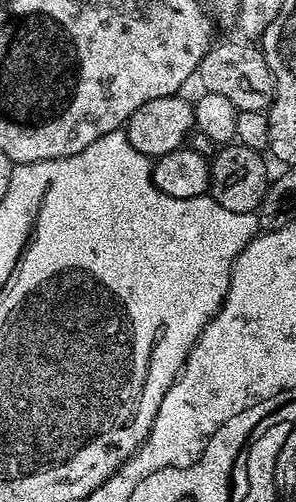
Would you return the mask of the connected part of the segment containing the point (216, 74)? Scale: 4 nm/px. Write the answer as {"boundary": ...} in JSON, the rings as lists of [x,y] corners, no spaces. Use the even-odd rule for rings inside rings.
{"boundary":[[[250,41],[241,42],[211,46],[198,66],[197,82],[202,82],[201,86],[207,91],[228,97],[228,101],[232,101],[239,111],[266,111],[274,99],[272,69],[268,69],[261,46]]]}

